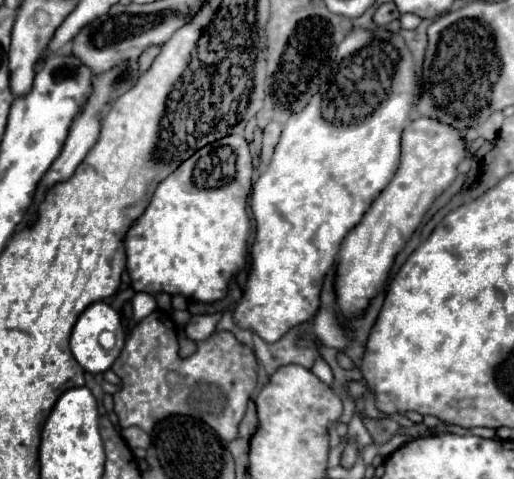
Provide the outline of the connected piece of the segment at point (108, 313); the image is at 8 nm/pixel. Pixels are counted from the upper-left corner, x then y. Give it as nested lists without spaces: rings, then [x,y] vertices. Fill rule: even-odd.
[[[103,301],[89,305],[77,319],[71,333],[73,357],[85,371],[93,375],[103,373],[113,365],[113,361],[119,357],[123,349],[123,343],[125,343],[125,333],[121,329],[121,319],[117,311]],[[101,331],[115,333],[117,343],[113,349],[103,349],[99,345],[97,339]]]

